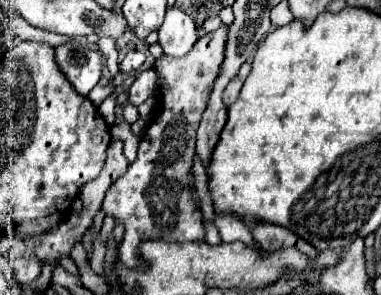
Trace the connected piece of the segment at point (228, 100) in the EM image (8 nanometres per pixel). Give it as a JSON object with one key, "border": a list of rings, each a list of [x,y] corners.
{"border":[[[244,62],[242,68],[240,68],[240,72],[236,74],[236,78],[234,78],[234,80],[226,86],[226,90],[224,90],[224,104],[226,104],[226,106],[230,106],[230,104],[238,98],[238,94],[240,94],[240,90],[242,90],[242,84],[244,84],[244,80],[246,80],[248,74],[250,74],[250,64]]]}

